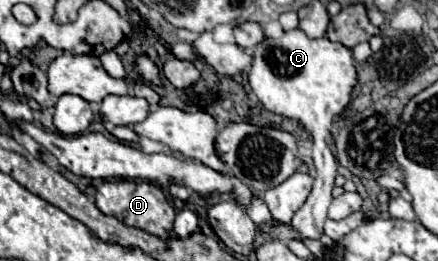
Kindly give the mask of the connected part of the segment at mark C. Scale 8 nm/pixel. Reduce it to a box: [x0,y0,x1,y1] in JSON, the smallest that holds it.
[249,30,357,240]

